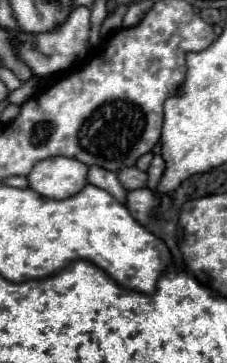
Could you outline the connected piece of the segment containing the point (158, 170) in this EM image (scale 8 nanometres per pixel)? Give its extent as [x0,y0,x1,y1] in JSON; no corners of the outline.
[147,155,165,191]

